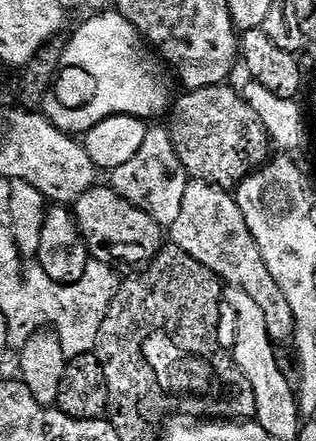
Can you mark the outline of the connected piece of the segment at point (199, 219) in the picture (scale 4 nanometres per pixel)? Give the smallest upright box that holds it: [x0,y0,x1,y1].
[167,180,293,344]

